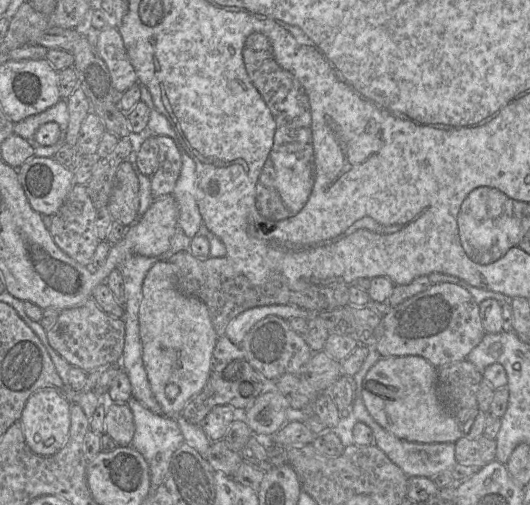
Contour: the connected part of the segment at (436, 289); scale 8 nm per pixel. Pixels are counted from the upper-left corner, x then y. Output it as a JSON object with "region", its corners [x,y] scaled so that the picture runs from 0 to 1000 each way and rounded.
{"region":[[[851,558],[821,560],[802,576],[738,608],[721,628],[721,638],[708,653],[713,675],[709,693],[721,709],[785,703],[804,711],[819,727],[832,727],[843,719],[881,711],[883,701],[909,675],[915,659],[904,602],[885,576]]]}

